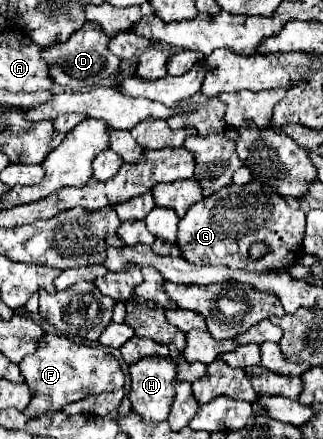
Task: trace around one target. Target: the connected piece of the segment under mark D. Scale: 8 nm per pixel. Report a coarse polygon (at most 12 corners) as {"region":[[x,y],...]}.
{"region":[[93,21],[45,47],[53,83],[93,89],[119,69]]}

